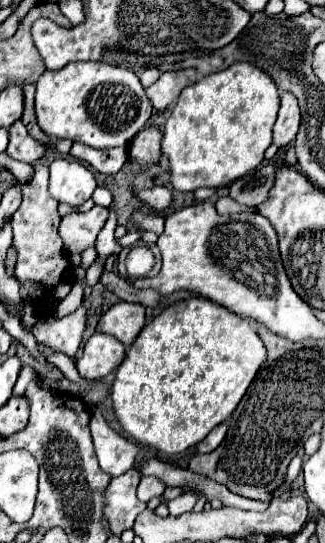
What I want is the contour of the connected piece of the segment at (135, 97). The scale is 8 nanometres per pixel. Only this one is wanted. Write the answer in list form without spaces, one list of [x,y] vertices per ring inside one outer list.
[[[69,62],[61,70],[45,70],[37,80],[37,122],[47,136],[69,138],[91,148],[127,146],[151,118],[153,106],[137,74],[105,62]]]

